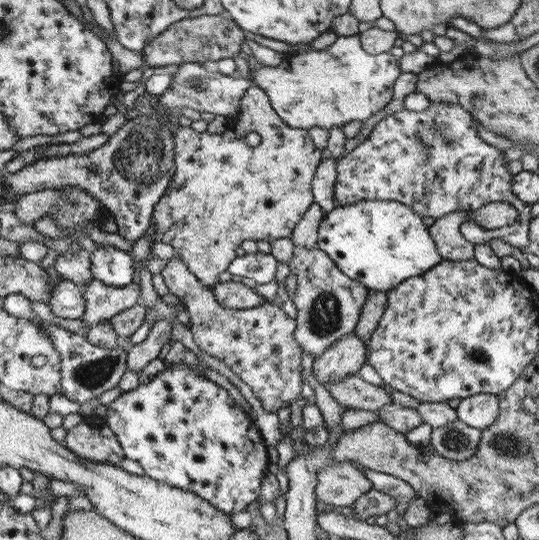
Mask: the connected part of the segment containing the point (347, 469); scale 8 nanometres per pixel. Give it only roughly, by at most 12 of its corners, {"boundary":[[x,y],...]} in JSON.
{"boundary":[[344,461],[318,472],[315,498],[352,507],[373,484]]}

